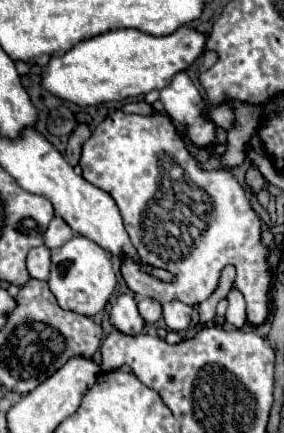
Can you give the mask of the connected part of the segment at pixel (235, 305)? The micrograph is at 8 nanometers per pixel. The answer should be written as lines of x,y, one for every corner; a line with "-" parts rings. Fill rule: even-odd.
231,286
229,294
227,294
227,300
229,300
229,306
227,306
227,312
225,312
225,320
231,322
237,328
245,326
247,318
245,318
245,300
243,300
243,294
235,286

